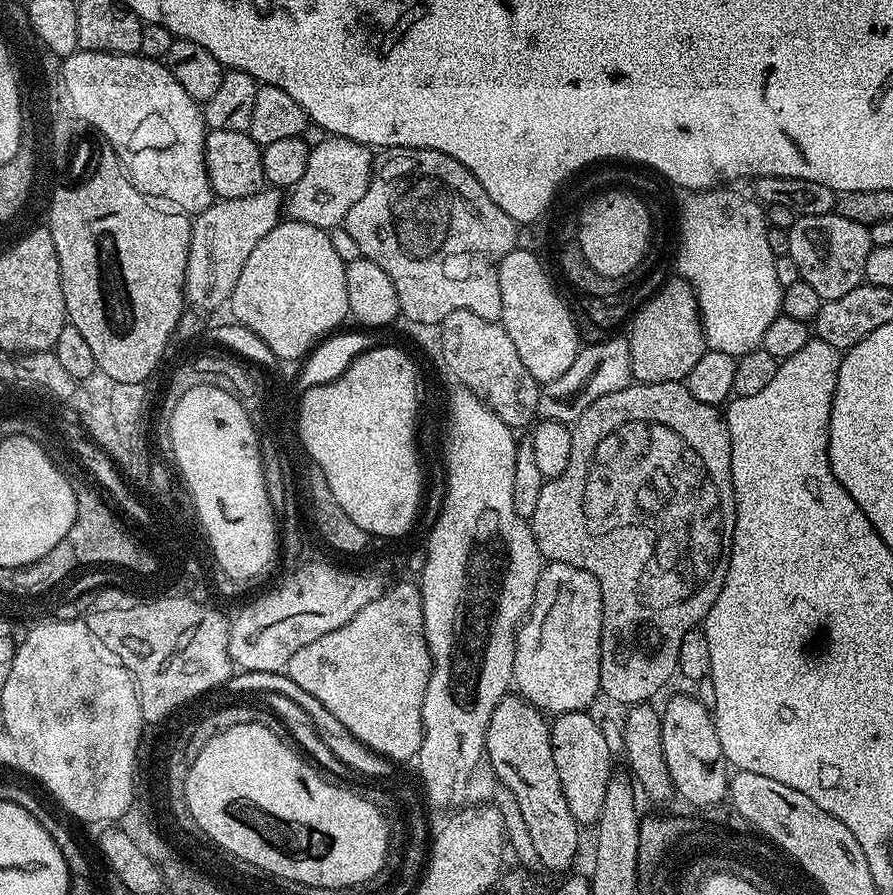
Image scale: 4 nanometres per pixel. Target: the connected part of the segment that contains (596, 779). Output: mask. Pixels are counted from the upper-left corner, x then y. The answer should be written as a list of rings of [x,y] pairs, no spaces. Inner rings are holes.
[[[562,712],[551,721],[552,753],[554,766],[558,766],[558,778],[562,782],[562,794],[566,794],[566,806],[574,814],[577,825],[595,825],[602,814],[602,801],[606,798],[606,786],[612,780],[614,754],[606,746],[600,720],[583,712]]]

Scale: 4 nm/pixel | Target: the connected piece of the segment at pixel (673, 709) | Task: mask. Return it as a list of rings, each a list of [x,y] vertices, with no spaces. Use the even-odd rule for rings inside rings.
[[[678,694],[672,697],[661,711],[662,748],[670,772],[675,795],[681,796],[696,808],[712,808],[725,803],[728,796],[730,770],[721,740],[718,738],[715,719],[698,700]]]

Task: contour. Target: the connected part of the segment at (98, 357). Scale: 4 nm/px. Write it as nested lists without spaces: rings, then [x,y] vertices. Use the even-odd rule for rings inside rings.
[[[104,148],[104,164],[91,169],[92,184],[80,192],[52,192],[46,227],[54,238],[58,270],[62,278],[62,298],[66,302],[68,323],[86,338],[97,369],[118,382],[147,381],[147,376],[160,364],[168,343],[173,343],[180,315],[186,311],[184,279],[192,237],[192,220],[172,214],[140,200],[116,172],[112,152]]]

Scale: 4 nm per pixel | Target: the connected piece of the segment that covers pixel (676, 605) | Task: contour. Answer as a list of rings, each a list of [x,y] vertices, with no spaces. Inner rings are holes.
[[[633,382],[627,388],[614,394],[606,394],[606,398],[598,398],[594,406],[590,406],[571,425],[572,441],[570,442],[570,463],[566,470],[553,480],[545,480],[542,494],[538,494],[538,507],[530,521],[534,534],[534,542],[538,542],[541,557],[548,562],[562,562],[566,566],[578,566],[578,570],[586,570],[586,574],[594,574],[600,587],[604,603],[604,622],[600,639],[600,690],[616,704],[631,706],[651,701],[677,675],[678,650],[682,647],[682,638],[703,625],[706,614],[710,614],[710,606],[718,598],[722,590],[722,582],[726,582],[726,570],[730,562],[732,535],[736,521],[736,499],[732,489],[732,471],[730,470],[730,430],[725,413],[717,405],[698,402],[694,394],[690,394],[687,383],[658,382],[642,384]]]

